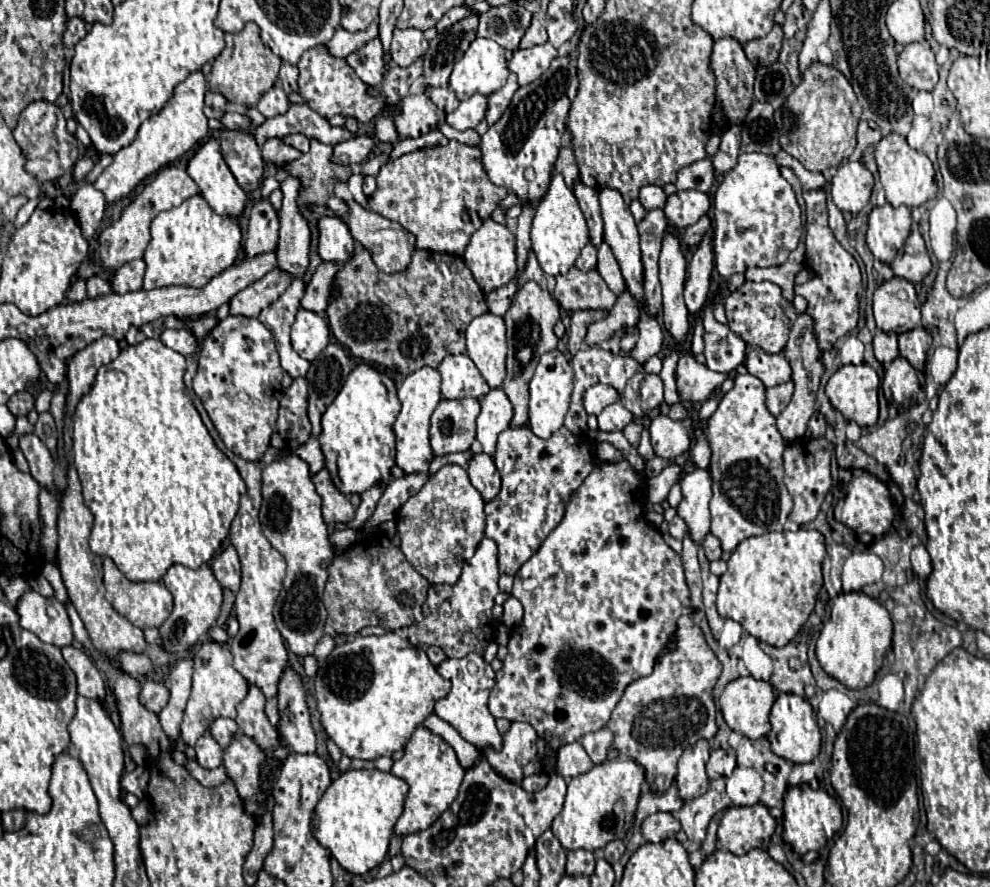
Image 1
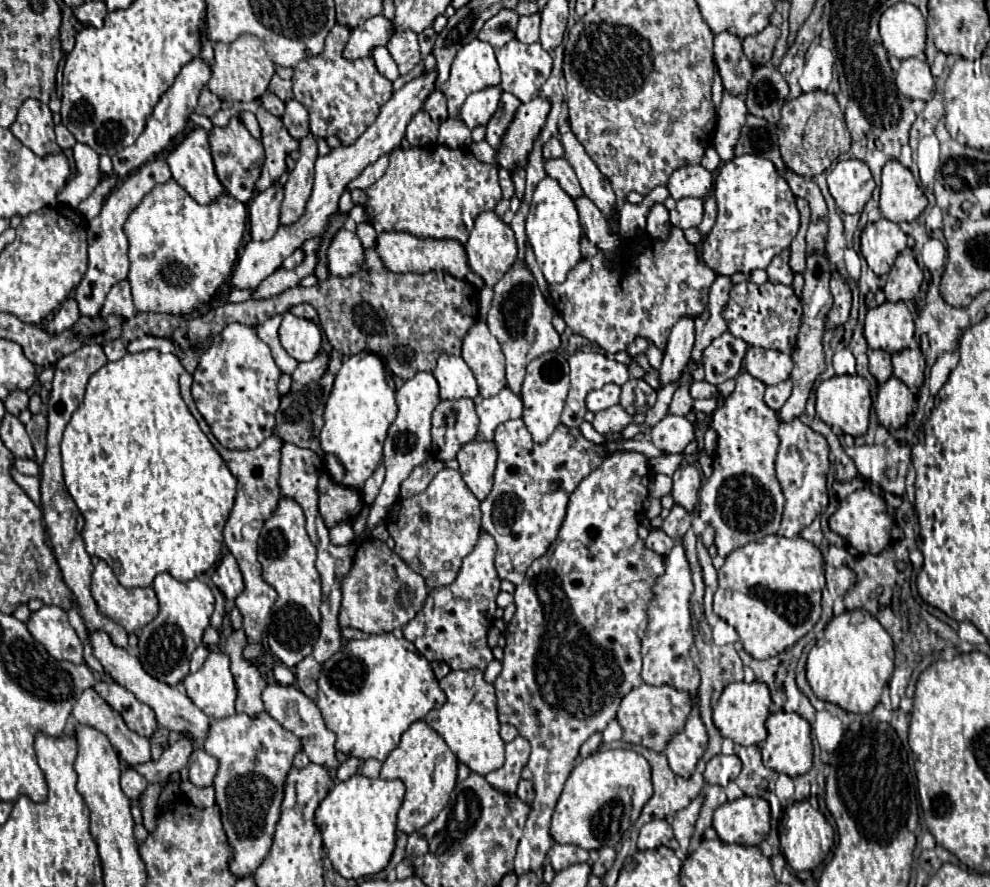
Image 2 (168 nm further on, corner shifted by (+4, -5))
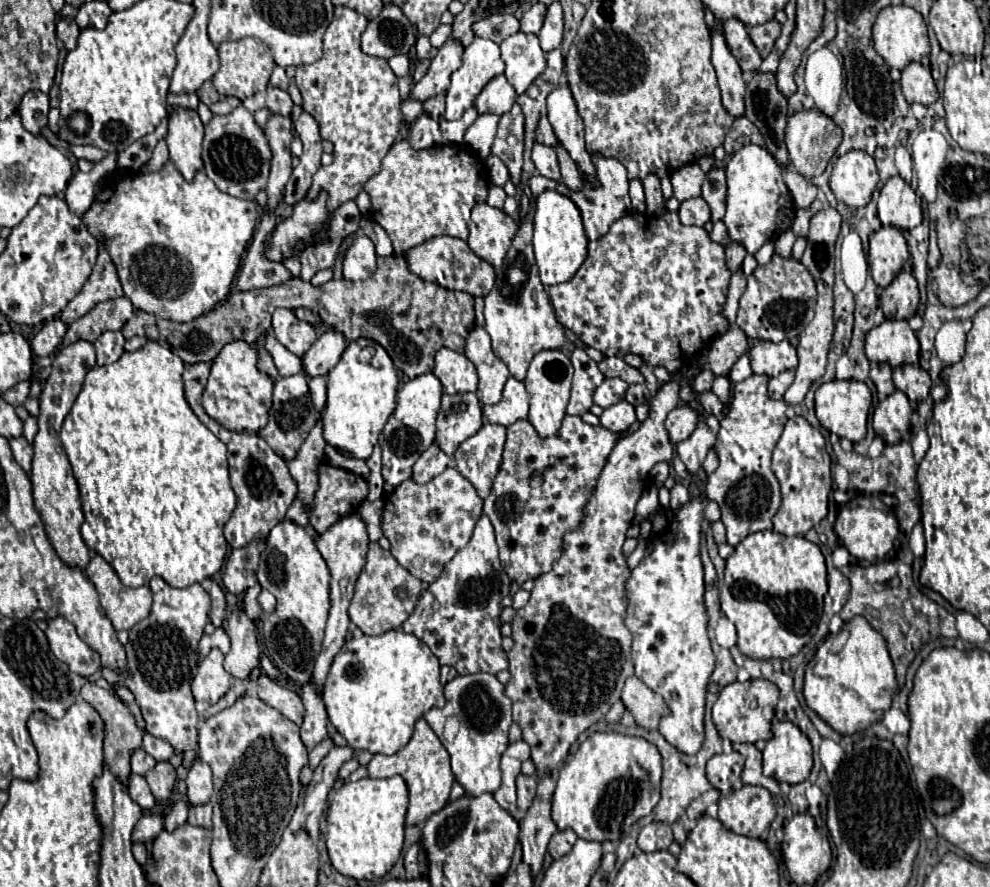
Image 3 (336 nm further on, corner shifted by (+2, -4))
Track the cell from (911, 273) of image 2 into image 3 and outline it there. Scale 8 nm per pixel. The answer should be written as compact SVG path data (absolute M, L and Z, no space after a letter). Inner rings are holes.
M902 270L900 276L882 292L880 308L888 320L908 320L916 314L920 302L918 284L912 272Z

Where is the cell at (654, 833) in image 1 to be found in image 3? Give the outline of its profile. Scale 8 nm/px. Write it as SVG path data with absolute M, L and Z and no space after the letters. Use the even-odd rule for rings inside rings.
M650 822L646 824L638 834L638 848L642 852L654 852L654 850L666 850L674 841L673 831L668 824Z

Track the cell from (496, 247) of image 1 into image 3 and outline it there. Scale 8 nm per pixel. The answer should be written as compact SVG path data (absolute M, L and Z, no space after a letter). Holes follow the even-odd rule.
M476 204L472 208L472 222L468 224L470 238L468 246L476 256L490 262L494 268L500 268L510 244L512 236L516 236L518 224L498 208L484 204Z

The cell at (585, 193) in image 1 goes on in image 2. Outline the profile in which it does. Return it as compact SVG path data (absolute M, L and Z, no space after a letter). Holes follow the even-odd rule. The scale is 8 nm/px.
M550 159L550 161L544 161L544 167L546 167L546 173L550 177L554 177L560 183L560 187L574 201L580 199L580 197L584 197L582 195L582 187L580 187L580 183L576 179L576 173L574 173L574 169L570 167L570 163L566 159Z

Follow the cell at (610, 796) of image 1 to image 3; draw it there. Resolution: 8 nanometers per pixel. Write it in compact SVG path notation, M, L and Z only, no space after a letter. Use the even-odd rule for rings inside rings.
M594 732L558 772L552 818L560 830L570 828L584 840L610 840L618 844L628 810L640 800L644 804L644 814L650 814L656 806L660 798L660 778L662 756L652 742L618 732Z

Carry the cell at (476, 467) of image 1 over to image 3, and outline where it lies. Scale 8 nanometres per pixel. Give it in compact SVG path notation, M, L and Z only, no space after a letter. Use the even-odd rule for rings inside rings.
M486 422L478 434L464 440L464 444L454 452L456 470L474 484L482 500L490 494L492 482L502 464L504 440L506 428Z

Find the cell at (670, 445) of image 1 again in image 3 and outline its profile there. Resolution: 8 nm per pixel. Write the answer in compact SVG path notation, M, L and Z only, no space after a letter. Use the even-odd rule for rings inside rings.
M676 406L666 418L666 430L670 434L670 440L674 444L686 440L696 430L698 420L700 420L700 414L698 414L696 408L692 408L692 406Z

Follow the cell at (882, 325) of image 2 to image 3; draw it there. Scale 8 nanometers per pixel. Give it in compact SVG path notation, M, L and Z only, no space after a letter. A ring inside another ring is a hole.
M884 320L880 326L870 330L868 336L866 336L866 358L870 362L890 364L892 368L898 368L898 366L904 366L904 364L916 364L918 352L920 352L918 338L910 330L906 320Z

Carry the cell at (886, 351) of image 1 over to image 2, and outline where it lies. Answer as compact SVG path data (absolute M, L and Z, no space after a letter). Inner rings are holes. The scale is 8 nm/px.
M870 349L868 359L870 359L870 373L876 377L876 381L882 385L892 377L892 355L884 349Z

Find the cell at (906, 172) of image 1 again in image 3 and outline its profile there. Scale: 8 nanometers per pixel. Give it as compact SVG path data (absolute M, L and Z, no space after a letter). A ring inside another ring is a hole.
M892 176L878 198L878 218L884 226L912 230L922 224L922 200L900 176Z

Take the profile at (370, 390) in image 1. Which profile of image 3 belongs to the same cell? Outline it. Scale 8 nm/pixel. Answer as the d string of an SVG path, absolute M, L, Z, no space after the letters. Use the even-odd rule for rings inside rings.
M358 338L352 340L340 362L328 372L328 402L322 412L324 438L340 454L350 454L352 458L366 460L378 442L380 432L388 416L396 408L396 388L398 374L388 352L374 340Z

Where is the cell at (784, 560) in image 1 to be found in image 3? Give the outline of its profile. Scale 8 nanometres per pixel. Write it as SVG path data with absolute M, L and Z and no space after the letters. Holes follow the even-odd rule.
M762 530L762 532L754 532L750 536L746 536L734 550L734 554L730 558L726 558L726 574L724 574L724 586L720 590L720 606L722 606L722 612L726 614L726 618L730 622L734 622L736 630L738 630L738 648L744 656L750 656L750 658L758 658L758 660L770 660L770 658L790 658L790 656L796 656L804 644L816 634L816 626L818 626L818 620L822 616L822 598L824 594L828 592L828 584L826 584L826 564L824 564L824 556L820 552L820 548L814 544L814 542L808 542L804 536L794 536L794 538L788 538L784 534L778 534L774 530Z

